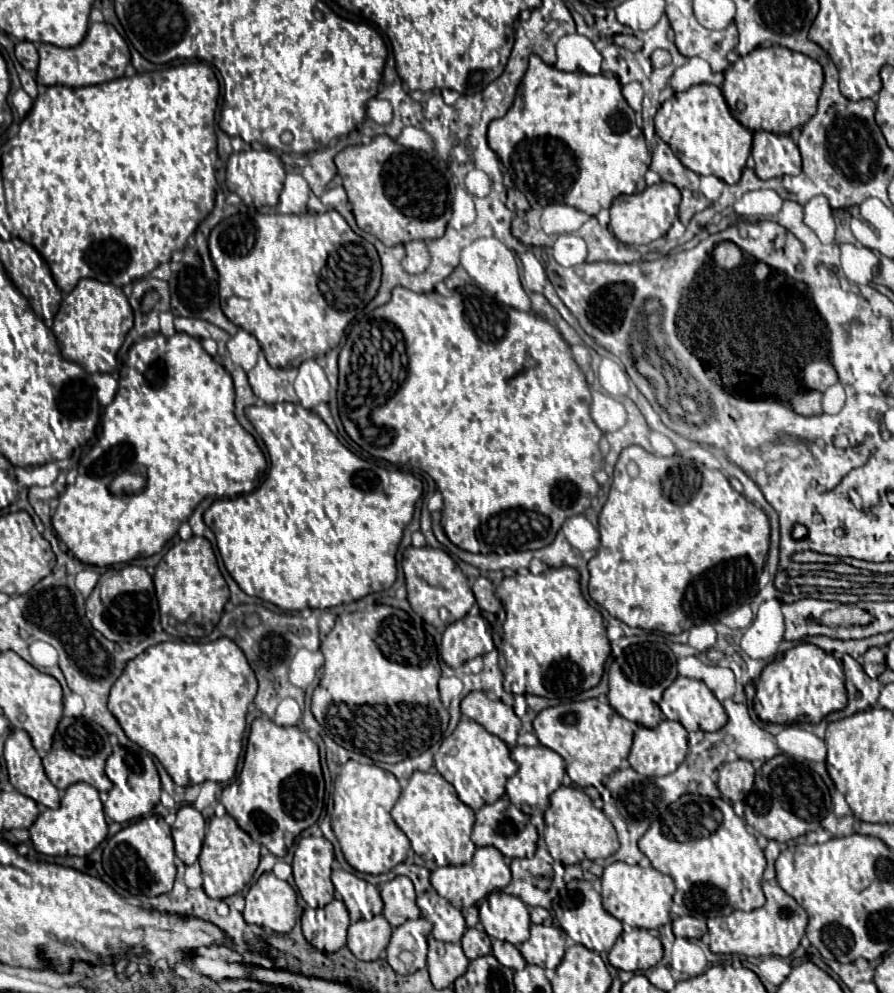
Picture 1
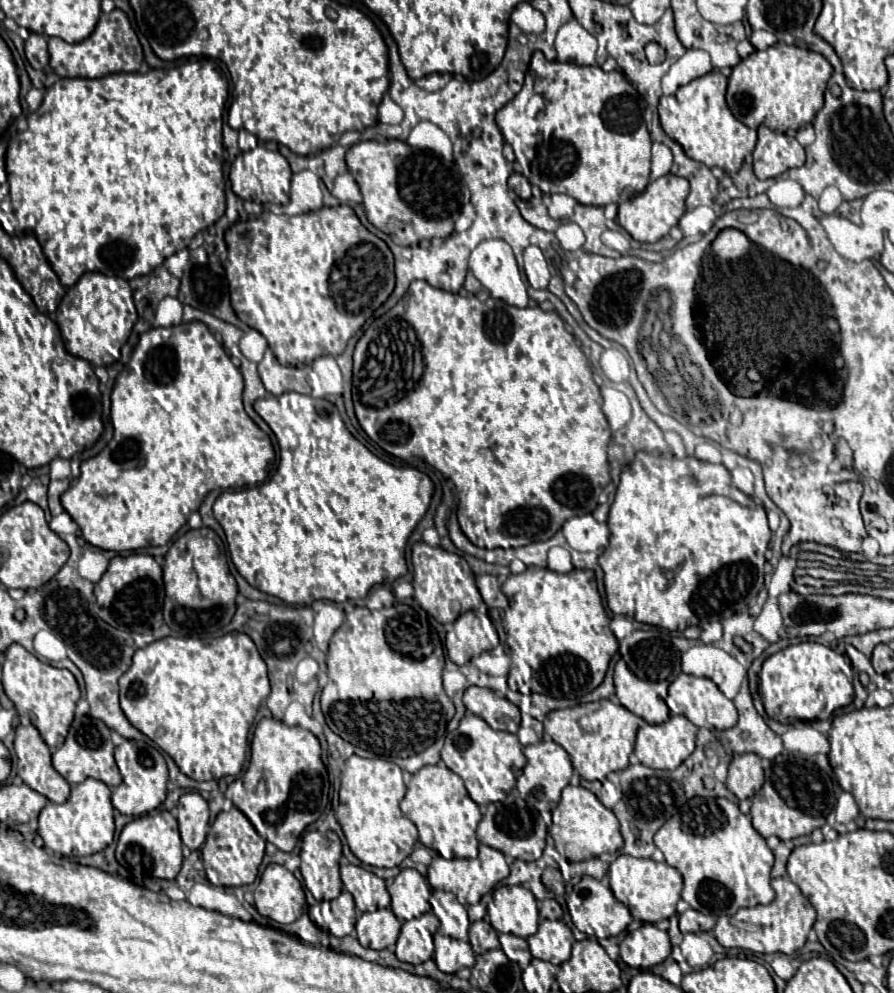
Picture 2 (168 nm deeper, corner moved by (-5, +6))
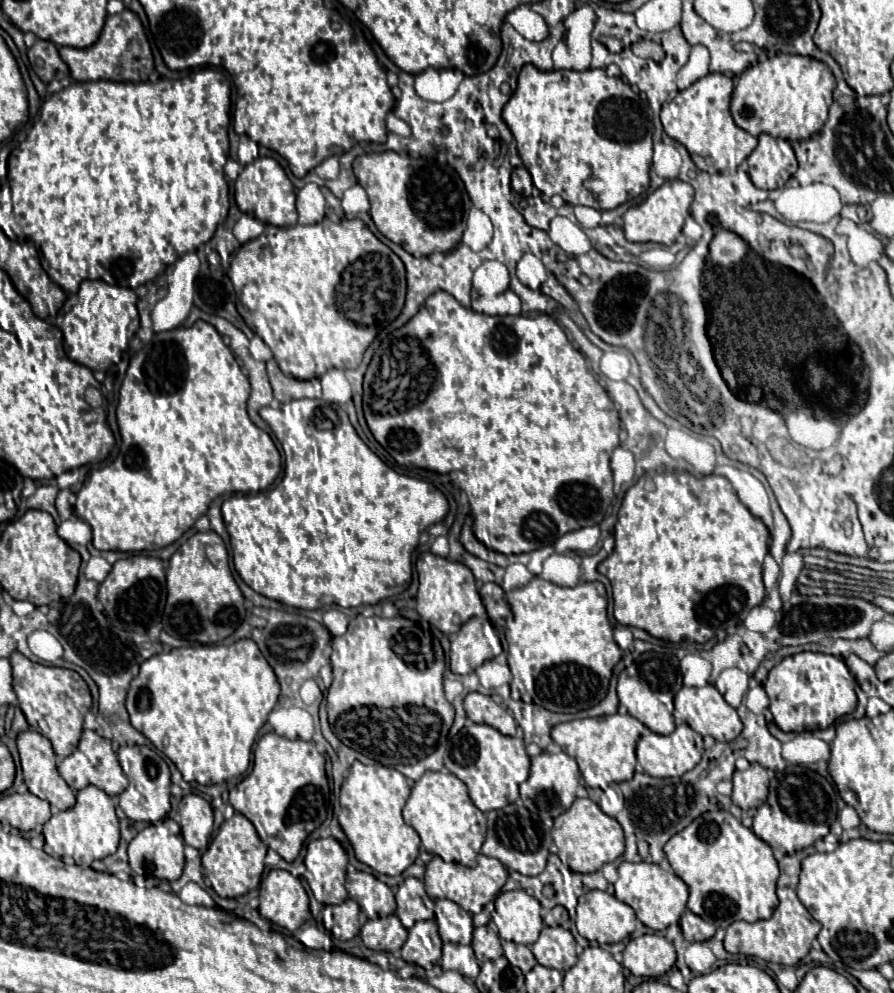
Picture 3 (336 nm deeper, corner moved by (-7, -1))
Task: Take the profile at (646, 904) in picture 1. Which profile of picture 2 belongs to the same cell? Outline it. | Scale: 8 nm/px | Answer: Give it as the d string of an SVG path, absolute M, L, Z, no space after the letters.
M620 855L614 863L610 863L610 889L614 897L624 903L632 917L646 923L658 923L676 915L676 903L682 893L682 875L665 863L658 863L650 859L638 859L630 855Z

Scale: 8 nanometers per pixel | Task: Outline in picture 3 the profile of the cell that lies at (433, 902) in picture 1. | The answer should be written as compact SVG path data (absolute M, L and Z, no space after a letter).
M436 900L436 922L440 928L442 942L472 942L472 914L462 910L452 900Z

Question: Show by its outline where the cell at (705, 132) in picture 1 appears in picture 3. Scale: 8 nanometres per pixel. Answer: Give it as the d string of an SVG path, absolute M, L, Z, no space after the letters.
M710 72L678 94L676 102L680 108L680 116L674 120L662 120L664 132L684 144L694 164L708 174L740 166L740 162L744 162L758 144L758 138L738 128L730 116L732 90L732 78L718 72Z

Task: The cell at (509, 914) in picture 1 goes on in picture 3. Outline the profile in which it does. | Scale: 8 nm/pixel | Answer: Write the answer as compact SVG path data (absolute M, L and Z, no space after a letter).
M512 890L512 892L498 894L496 910L491 914L491 920L496 924L502 940L510 940L510 942L526 944L526 946L536 942L536 936L540 934L544 926L542 916L540 916L540 902L524 890Z

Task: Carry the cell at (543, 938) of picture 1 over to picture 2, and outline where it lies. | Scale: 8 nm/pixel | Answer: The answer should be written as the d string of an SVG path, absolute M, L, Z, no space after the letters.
M542 919L538 925L538 933L528 939L530 951L536 959L548 961L552 965L560 965L570 959L574 935L562 921Z

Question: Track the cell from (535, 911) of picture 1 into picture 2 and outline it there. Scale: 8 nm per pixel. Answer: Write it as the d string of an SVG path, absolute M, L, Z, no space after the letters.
M554 899L540 901L540 917L551 920L560 919L562 917L562 909Z

